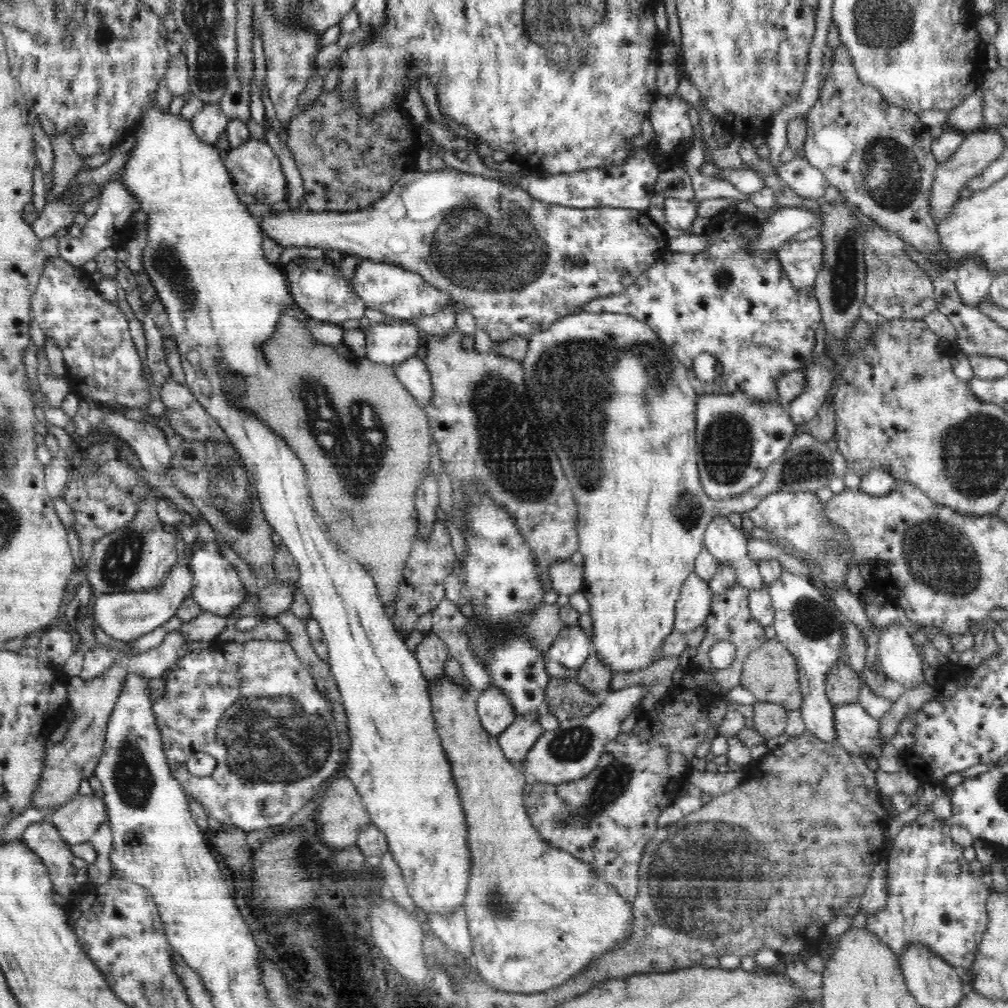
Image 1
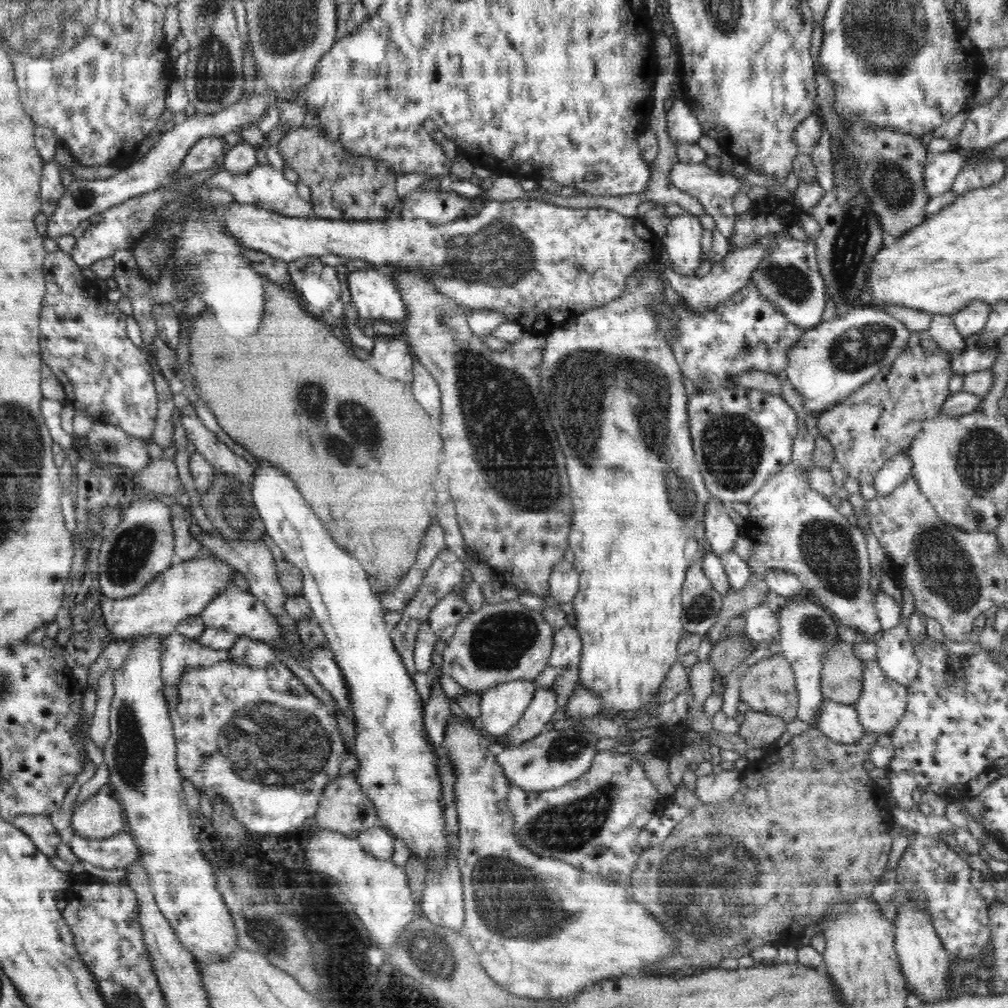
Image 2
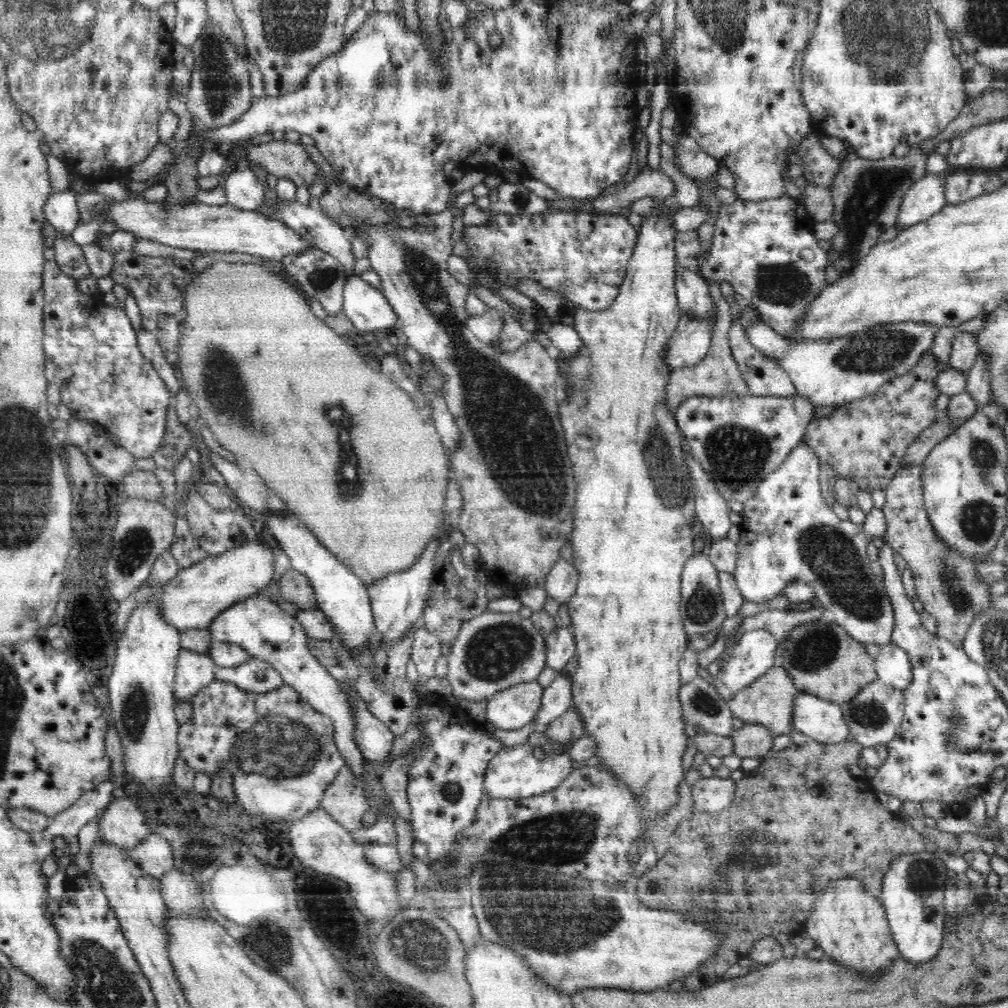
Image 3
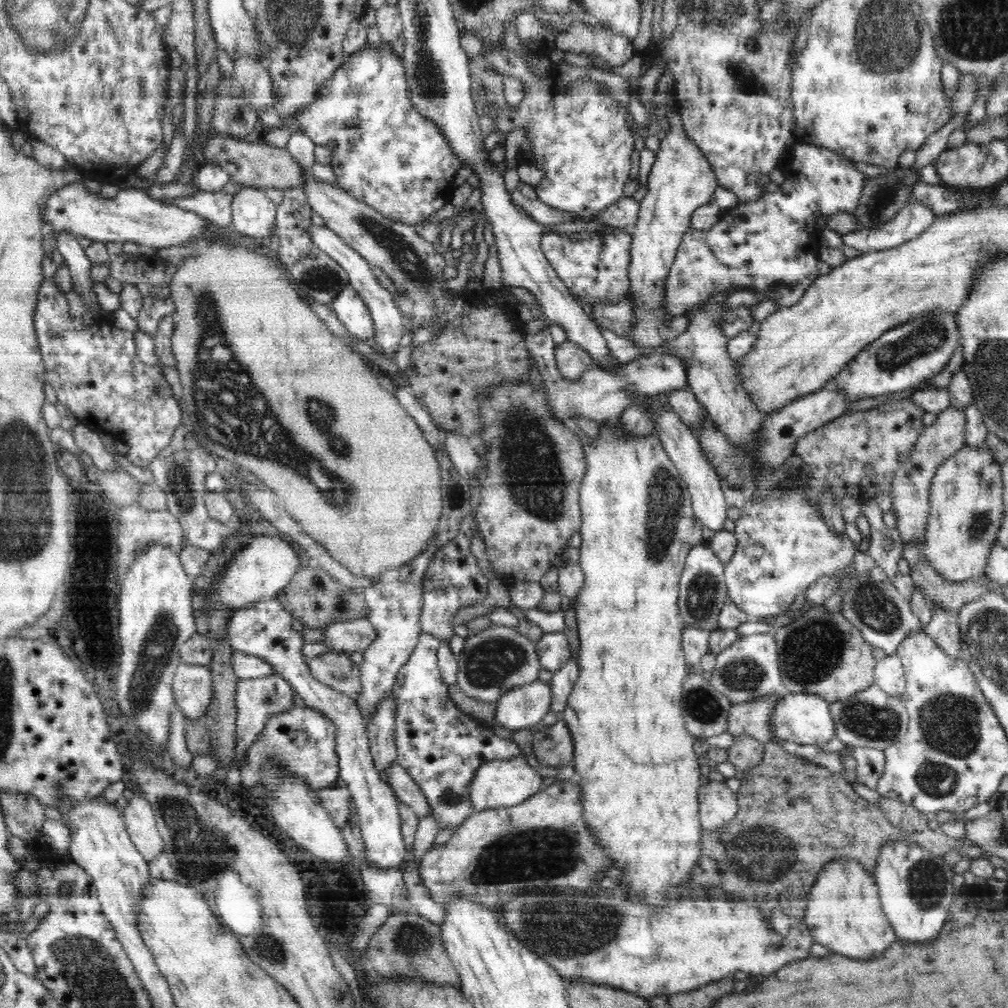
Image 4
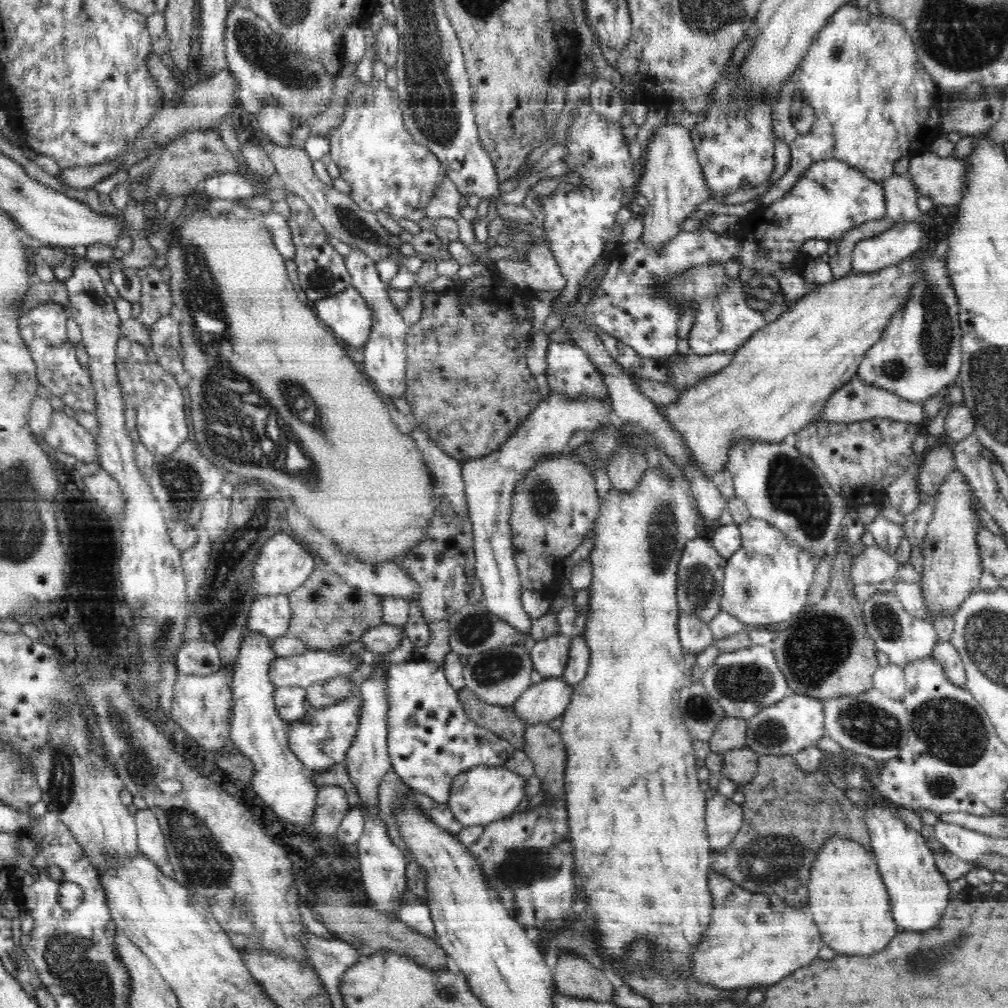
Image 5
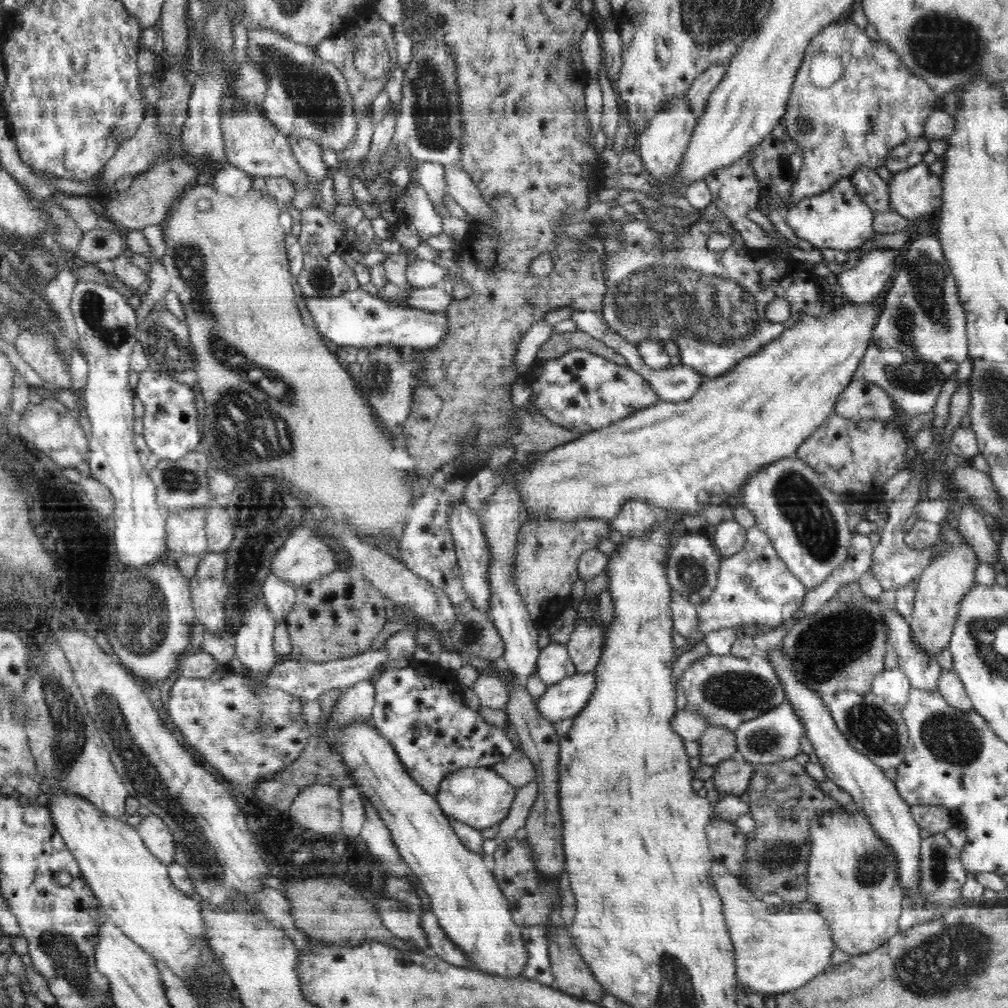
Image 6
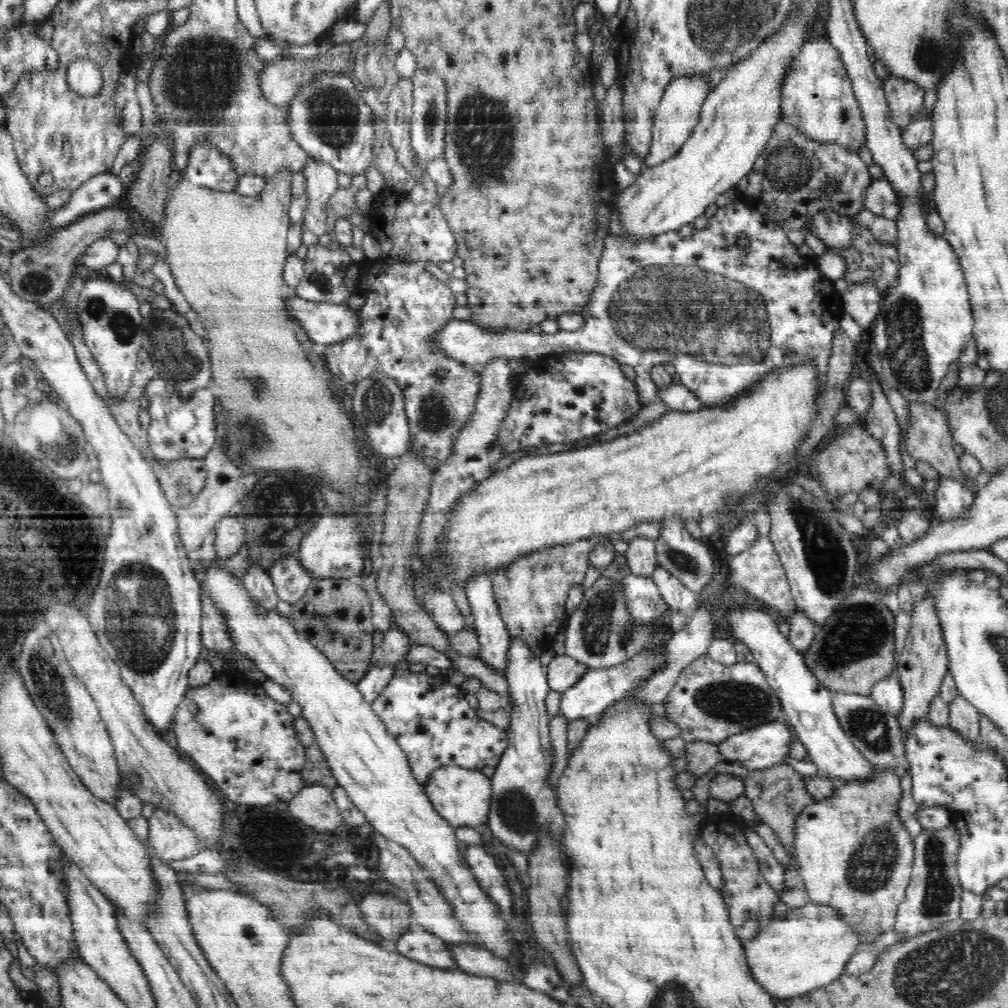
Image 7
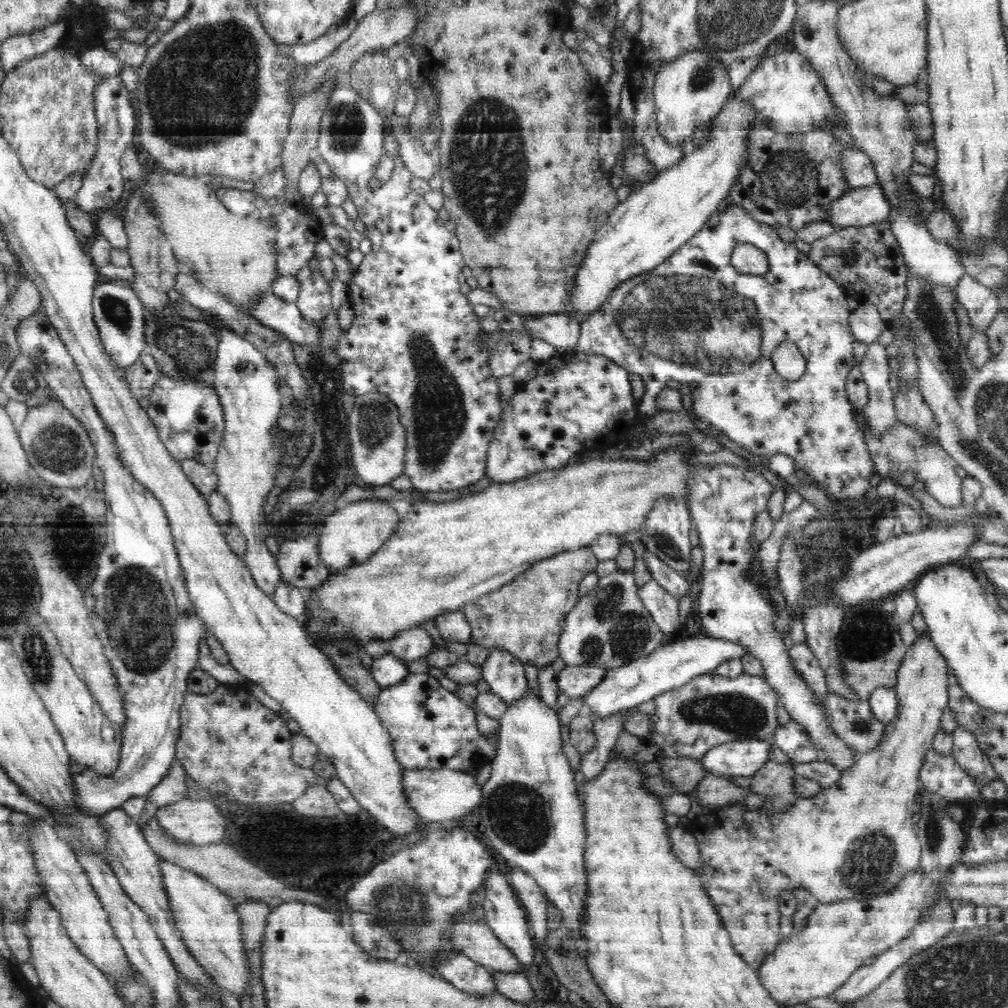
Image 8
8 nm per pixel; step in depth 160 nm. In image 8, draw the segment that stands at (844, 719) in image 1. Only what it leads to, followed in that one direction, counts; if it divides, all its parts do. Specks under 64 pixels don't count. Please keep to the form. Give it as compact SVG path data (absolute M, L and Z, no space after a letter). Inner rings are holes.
M771 739L739 740L720 743L711 748L701 759L708 775L752 776L770 761Z

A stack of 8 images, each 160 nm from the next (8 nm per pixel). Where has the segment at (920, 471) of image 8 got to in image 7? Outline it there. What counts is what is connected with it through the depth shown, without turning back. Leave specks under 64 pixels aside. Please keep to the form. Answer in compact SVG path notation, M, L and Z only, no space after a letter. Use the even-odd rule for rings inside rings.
M940 475L939 481L939 485L934 490L933 511L941 520L956 520L972 506L975 496L967 486L957 480Z

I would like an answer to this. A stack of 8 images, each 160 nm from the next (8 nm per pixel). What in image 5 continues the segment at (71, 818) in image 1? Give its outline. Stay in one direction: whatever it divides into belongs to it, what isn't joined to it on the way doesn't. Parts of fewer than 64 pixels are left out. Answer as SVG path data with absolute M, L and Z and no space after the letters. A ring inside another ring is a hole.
M138 809L134 817L139 852L158 865L168 862L166 837L157 816L150 809Z

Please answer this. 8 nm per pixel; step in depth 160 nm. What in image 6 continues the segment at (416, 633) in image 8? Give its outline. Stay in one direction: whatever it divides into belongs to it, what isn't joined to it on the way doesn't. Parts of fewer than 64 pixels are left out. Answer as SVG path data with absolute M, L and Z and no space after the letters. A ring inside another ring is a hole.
M384 648L370 649L364 654L354 656L354 658L338 658L338 660L330 660L330 662L313 662L312 660L301 662L298 659L285 658L280 664L277 663L268 675L264 675L264 684L268 688L282 690L297 698L312 701L331 689L342 688L346 690L354 687L354 684L370 678L374 671L380 668L382 664L386 664L388 660L390 657Z

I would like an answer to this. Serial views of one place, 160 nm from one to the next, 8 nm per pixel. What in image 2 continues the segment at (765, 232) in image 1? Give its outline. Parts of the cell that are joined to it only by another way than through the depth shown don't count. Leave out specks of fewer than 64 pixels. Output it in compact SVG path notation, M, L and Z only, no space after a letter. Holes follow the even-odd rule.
M764 235L759 239L756 239L752 244L742 247L741 249L732 248L722 262L713 263L713 267L710 272L702 278L689 278L686 275L680 275L676 273L672 266L666 266L663 270L663 276L672 290L676 291L684 305L690 309L690 311L696 311L703 315L706 311L717 307L718 303L723 300L732 298L732 294L740 292L742 288L746 288L746 282L751 279L751 274L756 271L758 264L762 261L762 258L778 244L778 237L774 235Z

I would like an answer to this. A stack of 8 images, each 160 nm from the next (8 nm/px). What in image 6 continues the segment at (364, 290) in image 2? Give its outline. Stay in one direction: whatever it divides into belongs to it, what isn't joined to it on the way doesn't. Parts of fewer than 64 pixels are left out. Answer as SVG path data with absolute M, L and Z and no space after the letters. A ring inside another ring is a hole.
M359 287L341 296L330 298L307 298L307 308L316 324L316 333L332 342L332 346L375 347L390 343L394 347L431 349L447 337L448 321L445 313L431 313L412 307L394 307L378 296L372 296Z

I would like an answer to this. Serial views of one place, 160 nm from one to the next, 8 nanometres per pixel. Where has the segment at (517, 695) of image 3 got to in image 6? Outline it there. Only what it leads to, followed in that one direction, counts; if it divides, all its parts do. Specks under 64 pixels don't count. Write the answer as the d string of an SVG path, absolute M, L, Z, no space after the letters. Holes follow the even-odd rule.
M594 672L572 675L551 685L535 700L539 714L550 722L574 718L586 708L596 690Z

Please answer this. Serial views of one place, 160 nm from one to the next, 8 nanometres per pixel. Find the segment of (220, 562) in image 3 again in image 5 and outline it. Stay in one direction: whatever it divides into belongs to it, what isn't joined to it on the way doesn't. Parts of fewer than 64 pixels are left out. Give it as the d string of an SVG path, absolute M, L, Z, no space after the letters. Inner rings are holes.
M289 531L278 532L269 538L257 552L252 565L252 590L256 597L264 594L288 594L300 586L314 570L314 555L300 542L296 542Z

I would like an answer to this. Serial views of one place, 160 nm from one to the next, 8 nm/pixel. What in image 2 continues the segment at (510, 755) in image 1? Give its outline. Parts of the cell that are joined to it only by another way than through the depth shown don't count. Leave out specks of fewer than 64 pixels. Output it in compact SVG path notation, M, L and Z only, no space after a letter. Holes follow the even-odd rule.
M539 688L530 702L529 708L506 734L501 747L512 747L524 744L536 735L539 735L546 723L553 721L554 713L558 708L558 697L550 689Z

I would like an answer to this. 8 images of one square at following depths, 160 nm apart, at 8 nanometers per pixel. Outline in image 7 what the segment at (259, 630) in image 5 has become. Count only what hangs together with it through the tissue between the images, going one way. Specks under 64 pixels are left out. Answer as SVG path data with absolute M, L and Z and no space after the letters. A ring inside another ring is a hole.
M297 553L284 556L268 570L279 600L290 604L304 596L308 585L314 580L298 562Z

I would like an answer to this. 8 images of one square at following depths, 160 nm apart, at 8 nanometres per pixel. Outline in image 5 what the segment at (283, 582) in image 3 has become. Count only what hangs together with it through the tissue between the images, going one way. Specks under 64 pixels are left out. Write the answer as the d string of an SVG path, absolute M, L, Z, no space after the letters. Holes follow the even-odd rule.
M327 567L314 569L287 597L291 608L288 634L299 638L308 649L341 651L342 646L360 640L366 630L382 624L381 596L346 584Z

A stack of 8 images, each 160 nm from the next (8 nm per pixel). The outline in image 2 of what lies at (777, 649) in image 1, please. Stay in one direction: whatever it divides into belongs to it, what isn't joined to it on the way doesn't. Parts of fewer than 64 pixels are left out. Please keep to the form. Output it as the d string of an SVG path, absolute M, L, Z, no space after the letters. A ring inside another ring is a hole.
M783 655L760 660L744 671L739 680L739 692L741 701L747 703L749 709L778 715L786 724L797 718L797 684L791 665Z

